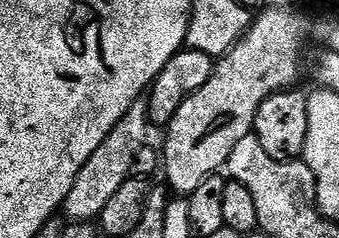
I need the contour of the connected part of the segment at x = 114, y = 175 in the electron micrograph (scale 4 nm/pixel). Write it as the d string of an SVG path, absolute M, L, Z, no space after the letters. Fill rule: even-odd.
M140 99L133 103L133 107L129 107L129 111L125 111L121 123L117 123L117 127L109 131L105 143L101 143L101 147L93 151L93 159L89 159L89 163L81 167L81 175L77 175L77 183L73 183L73 191L69 191L62 207L62 212L68 213L72 222L94 222L101 211L105 211L105 203L109 203L109 198L121 188L121 183L132 176L131 168L137 151L149 141L147 129L149 130L147 101Z

